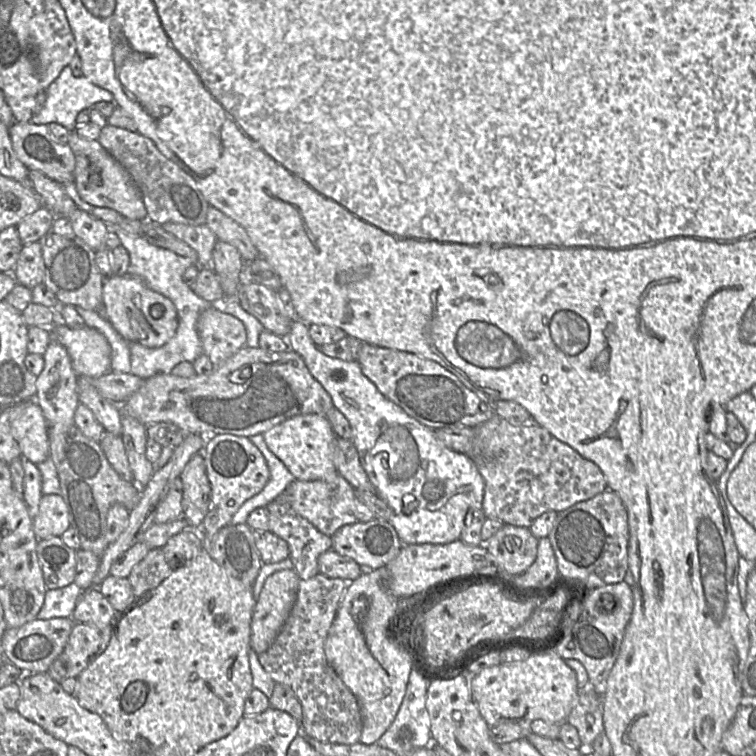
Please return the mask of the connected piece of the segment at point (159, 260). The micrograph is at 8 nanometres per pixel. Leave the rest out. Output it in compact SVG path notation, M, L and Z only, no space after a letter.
M109 225L119 237L121 244L127 249L130 256L129 271L139 277L150 289L169 298L178 312L178 328L174 337L159 348L147 348L138 343L128 343L131 360L131 374L146 380L157 374L170 374L172 369L182 362L193 363L201 354L203 347L197 330L197 322L203 311L212 304L199 297L183 281L185 270L196 263L190 258L183 257L169 249L149 243L141 236L132 236L117 225Z

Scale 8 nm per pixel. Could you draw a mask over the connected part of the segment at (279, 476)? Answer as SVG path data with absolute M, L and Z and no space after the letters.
M257 434L249 440L264 456L268 469L269 480L265 487L255 496L248 499L232 517L230 525L246 524L249 514L257 508L266 507L278 498L287 487L296 480L287 467L267 447L263 435Z

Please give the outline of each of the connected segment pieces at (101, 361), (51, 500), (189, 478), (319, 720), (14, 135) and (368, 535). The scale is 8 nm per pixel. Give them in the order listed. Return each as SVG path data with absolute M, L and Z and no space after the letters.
M60 320L49 329L68 352L77 376L99 378L111 372L111 347L99 331L87 326L71 329Z
M60 495L42 496L37 514L33 517L33 531L37 539L60 537L70 527L67 505Z
M202 453L192 457L179 478L183 484L183 518L190 529L200 529L211 502L211 486Z
M321 573L300 580L296 601L278 636L259 661L275 683L290 686L302 707L302 733L320 742L355 744L362 734L362 715L355 695L329 664L324 644L348 582Z
M14 122L9 127L9 133L16 156L29 170L38 170L60 184L74 180L74 153L68 143L62 143L52 135L47 124Z
M388 520L347 524L332 536L332 549L355 560L364 570L385 566L399 553L402 542Z

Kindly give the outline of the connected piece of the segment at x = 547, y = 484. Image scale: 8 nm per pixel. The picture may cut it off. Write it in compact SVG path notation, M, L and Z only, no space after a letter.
M494 414L491 419L469 428L474 431L474 441L466 456L475 463L484 479L482 510L487 518L500 520L504 524L530 528L533 521L541 514L547 511L560 512L607 489L606 479L595 463L583 458L577 451L556 439L538 424L531 422L513 425Z

